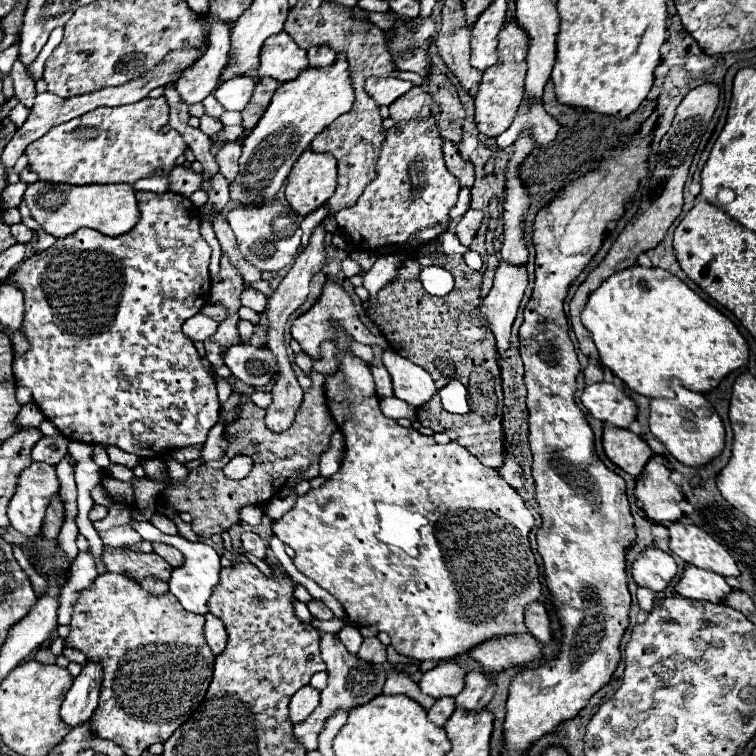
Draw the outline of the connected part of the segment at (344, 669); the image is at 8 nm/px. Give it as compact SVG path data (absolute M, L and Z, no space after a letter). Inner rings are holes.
M321 634L321 658L327 664L327 674L329 674L329 684L321 692L321 702L319 706L311 712L311 716L299 724L295 724L295 736L301 740L301 744L309 750L317 750L317 736L321 734L321 728L325 728L325 720L333 716L337 710L351 710L357 706L363 706L371 702L375 696L381 694L383 684L385 684L385 668L369 664L345 650L337 634Z

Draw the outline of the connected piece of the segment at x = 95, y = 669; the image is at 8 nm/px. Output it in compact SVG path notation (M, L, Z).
M87 662L87 666L81 670L81 674L75 678L71 690L67 692L67 698L61 706L61 720L69 726L75 728L79 724L85 724L99 700L99 690L101 690L101 666L95 662Z

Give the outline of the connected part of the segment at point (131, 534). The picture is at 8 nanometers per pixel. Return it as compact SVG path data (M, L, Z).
M133 524L127 526L119 526L119 528L111 528L107 532L99 532L101 540L105 546L127 546L127 544L139 544L143 538L139 536L139 532L133 530Z

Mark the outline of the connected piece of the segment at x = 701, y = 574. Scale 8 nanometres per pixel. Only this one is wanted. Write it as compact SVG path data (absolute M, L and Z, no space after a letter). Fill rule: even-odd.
M687 566L677 584L677 592L691 600L707 600L707 602L719 604L727 598L727 594L731 592L731 586L725 582L723 576L711 570Z

